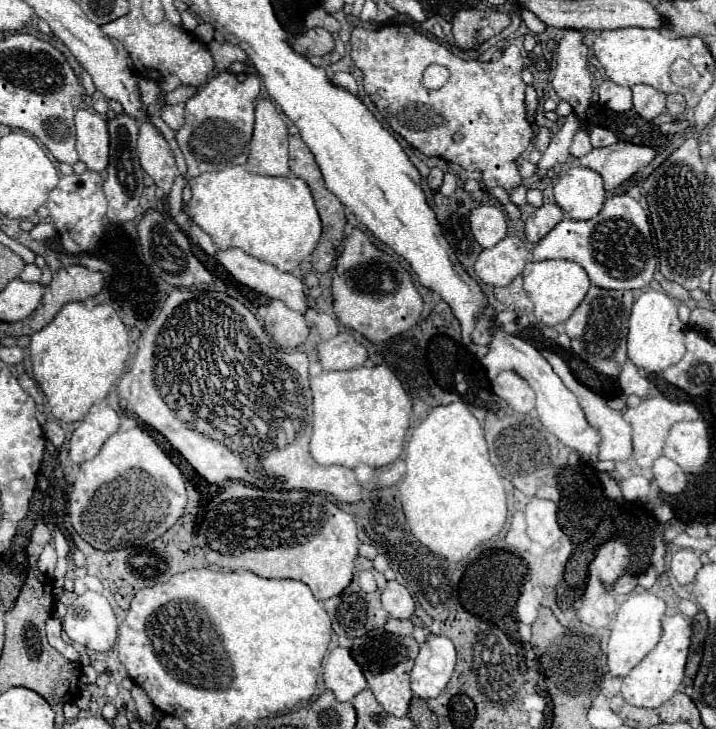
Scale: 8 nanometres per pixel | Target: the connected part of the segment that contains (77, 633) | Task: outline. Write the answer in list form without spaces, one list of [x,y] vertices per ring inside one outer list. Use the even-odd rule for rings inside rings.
[[[86,592],[68,606],[64,618],[66,634],[82,646],[108,652],[116,642],[116,616],[110,602],[96,592]]]

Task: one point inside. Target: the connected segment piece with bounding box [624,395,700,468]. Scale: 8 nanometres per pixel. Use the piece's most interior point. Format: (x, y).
(651, 421)

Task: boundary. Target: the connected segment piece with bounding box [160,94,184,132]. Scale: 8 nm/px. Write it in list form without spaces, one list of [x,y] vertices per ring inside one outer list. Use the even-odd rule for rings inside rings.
[[[160,94],[160,102],[162,102],[162,114],[160,114],[160,118],[162,118],[174,132],[178,132],[178,130],[182,128],[182,124],[184,124],[184,108],[182,108],[182,106],[170,106],[170,104],[166,104],[162,94]]]

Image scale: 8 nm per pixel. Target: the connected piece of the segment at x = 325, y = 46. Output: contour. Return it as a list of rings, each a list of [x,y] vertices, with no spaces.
[[[312,28],[306,30],[304,34],[292,38],[292,46],[296,52],[310,52],[314,56],[322,56],[322,54],[330,54],[334,50],[334,38],[328,30],[324,28]]]

